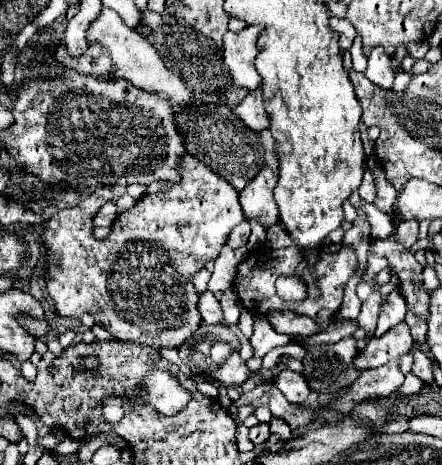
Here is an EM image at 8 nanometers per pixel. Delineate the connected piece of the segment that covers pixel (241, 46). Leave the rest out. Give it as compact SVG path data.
M247 26L241 32L227 32L223 38L223 60L231 72L231 78L237 86L253 90L261 84L261 78L253 66L253 58L257 56L257 36L259 36L259 26Z

